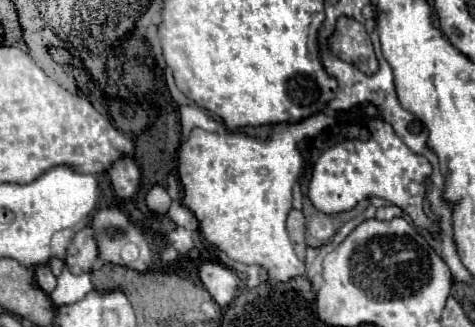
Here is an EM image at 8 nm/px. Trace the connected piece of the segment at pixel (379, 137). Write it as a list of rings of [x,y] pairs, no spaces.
[[[373,106],[365,108],[371,126],[371,138],[367,142],[361,140],[345,140],[329,150],[325,150],[313,166],[313,176],[309,182],[309,198],[313,206],[325,214],[337,214],[351,210],[363,198],[379,196],[399,206],[405,214],[411,216],[413,224],[437,238],[441,228],[437,222],[429,220],[423,212],[425,186],[433,172],[429,160],[421,154],[409,150],[401,138],[393,132],[391,124],[379,118],[379,112]]]

